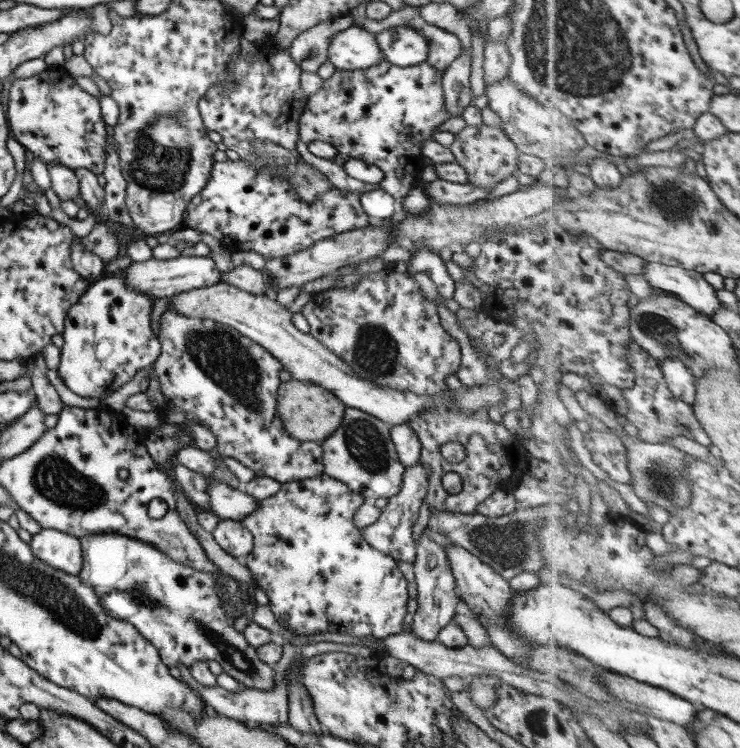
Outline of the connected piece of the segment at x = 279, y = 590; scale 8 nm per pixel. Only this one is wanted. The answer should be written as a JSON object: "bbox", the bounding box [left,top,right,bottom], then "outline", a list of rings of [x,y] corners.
{"bbox":[242,475,408,638],"outline":[[[323,475],[305,480],[281,483],[280,490],[274,496],[259,500],[258,507],[250,515],[246,515],[242,519],[242,526],[252,532],[254,538],[252,551],[242,560],[255,573],[255,580],[258,587],[269,598],[269,608],[274,615],[280,616],[284,620],[284,624],[281,626],[288,630],[288,632],[304,635],[325,632],[334,632],[336,634],[338,632],[338,634],[351,634],[352,636],[358,637],[374,636],[375,638],[382,638],[390,636],[391,634],[404,632],[402,624],[404,624],[404,616],[408,613],[408,581],[402,575],[396,561],[391,556],[388,556],[388,553],[376,550],[371,544],[368,544],[368,541],[362,536],[362,529],[354,524],[354,519],[352,518],[356,514],[356,510],[365,502],[367,502],[366,498],[360,493],[352,491],[346,483]]]}

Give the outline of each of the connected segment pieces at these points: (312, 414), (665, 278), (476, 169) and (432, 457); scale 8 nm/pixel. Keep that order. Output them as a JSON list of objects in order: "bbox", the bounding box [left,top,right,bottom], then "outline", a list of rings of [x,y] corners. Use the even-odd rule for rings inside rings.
[{"bbox":[277,379,347,443],"outline":[[[291,379],[281,382],[277,395],[278,417],[284,423],[288,435],[300,441],[314,441],[321,443],[326,440],[340,424],[347,407],[332,395],[310,381]]]},{"bbox":[644,261,724,317],"outline":[[[648,261],[644,275],[652,286],[675,293],[684,302],[711,317],[716,315],[720,307],[724,307],[716,288],[697,269]]]},{"bbox":[449,124,520,189],"outline":[[[484,124],[478,127],[466,126],[458,134],[455,134],[454,142],[449,149],[455,156],[455,162],[468,173],[468,182],[466,183],[470,183],[470,185],[493,189],[498,182],[518,174],[520,151],[498,127]]]},{"bbox":[408,389,538,514],"outline":[[[448,389],[444,390],[442,392],[438,392],[433,395],[433,406],[431,408],[426,408],[425,410],[421,411],[421,414],[418,415],[418,418],[414,418],[413,420],[410,420],[408,423],[410,423],[410,428],[412,430],[415,430],[416,434],[418,434],[418,440],[420,440],[420,444],[422,446],[421,455],[420,455],[420,461],[419,464],[423,465],[423,468],[427,471],[427,480],[428,480],[428,493],[426,493],[426,498],[424,499],[424,503],[430,504],[431,512],[454,512],[454,513],[460,513],[460,514],[476,514],[476,510],[478,510],[478,504],[480,502],[484,502],[486,498],[488,498],[493,492],[496,492],[496,490],[506,490],[511,491],[514,487],[517,486],[516,483],[520,483],[522,476],[526,474],[526,472],[529,472],[531,469],[531,464],[528,462],[528,458],[531,455],[530,449],[527,449],[527,446],[530,445],[530,443],[535,439],[538,438],[538,435],[534,438],[529,438],[529,441],[521,441],[516,437],[516,435],[512,434],[508,428],[504,427],[502,423],[496,423],[490,416],[488,415],[489,410],[483,410],[483,408],[479,409],[479,412],[473,412],[473,415],[470,414],[463,414],[463,412],[459,412],[459,408],[457,408],[457,404],[451,400],[451,395],[453,392],[450,392]],[[446,442],[458,442],[458,444],[462,444],[465,448],[465,454],[466,458],[462,460],[459,464],[451,464],[450,462],[447,462],[444,459],[444,456],[440,453],[440,448],[446,444]],[[448,472],[453,472],[454,474],[458,474],[460,479],[462,479],[462,490],[460,492],[456,492],[456,494],[451,494],[444,488],[442,485],[442,478],[445,474],[448,474]]]}]

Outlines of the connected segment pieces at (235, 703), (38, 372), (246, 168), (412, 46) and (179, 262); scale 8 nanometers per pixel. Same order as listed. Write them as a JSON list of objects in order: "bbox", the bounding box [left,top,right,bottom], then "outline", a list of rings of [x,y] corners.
[{"bbox":[177,640,373,725],"outline":[[[285,640],[282,646],[282,658],[280,658],[277,663],[272,663],[270,665],[270,667],[272,667],[275,672],[275,687],[269,691],[245,688],[244,690],[230,692],[218,684],[213,687],[207,687],[198,683],[198,681],[192,677],[189,667],[187,667],[185,664],[178,664],[177,667],[181,672],[180,680],[182,680],[184,684],[188,684],[188,686],[190,686],[190,688],[192,688],[192,690],[194,690],[194,692],[200,696],[201,700],[204,700],[204,704],[206,704],[207,707],[211,710],[214,710],[221,715],[227,716],[228,718],[243,722],[256,722],[262,725],[286,724],[289,719],[289,700],[287,690],[288,682],[286,682],[285,676],[290,661],[300,657],[306,657],[309,659],[310,657],[321,653],[336,651],[349,654],[351,653],[352,655],[360,657],[369,657],[373,654],[369,647],[366,648],[366,646],[358,646],[358,644],[349,645],[333,642],[317,642],[307,645],[293,645],[289,641]]]},{"bbox":[32,353,64,415],"outline":[[[42,353],[34,356],[35,364],[32,368],[32,392],[35,394],[41,412],[46,415],[58,415],[64,409],[64,402],[60,399],[54,386],[47,378],[46,362]]]},{"bbox":[186,140,372,259],"outline":[[[254,140],[254,147],[256,160],[252,164],[248,160],[230,159],[213,164],[208,183],[188,203],[186,228],[211,234],[229,247],[231,253],[258,252],[265,259],[274,259],[306,250],[318,240],[371,223],[372,218],[362,208],[360,192],[342,194],[332,186],[332,190],[318,196],[316,202],[304,202],[299,200],[296,190],[290,188],[288,180],[274,176],[276,169],[288,161],[304,161],[297,149],[288,150],[268,140]]]},{"bbox":[375,26,430,67],"outline":[[[396,26],[375,34],[380,52],[390,64],[411,67],[427,60],[430,50],[426,38],[409,26]]]},{"bbox":[124,255,220,300],"outline":[[[180,255],[170,260],[156,260],[152,257],[147,261],[132,262],[124,271],[126,276],[124,282],[128,284],[128,288],[144,292],[146,296],[152,296],[155,300],[220,282],[220,271],[216,268],[214,260],[206,256]]]}]

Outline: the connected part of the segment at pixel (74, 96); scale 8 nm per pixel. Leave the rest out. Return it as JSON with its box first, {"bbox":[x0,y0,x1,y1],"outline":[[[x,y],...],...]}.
{"bbox":[4,67,109,175],"outline":[[[47,67],[29,78],[11,78],[4,94],[10,133],[27,153],[47,165],[62,164],[73,171],[86,168],[96,175],[103,174],[109,135],[100,101],[76,83],[67,67]]]}

